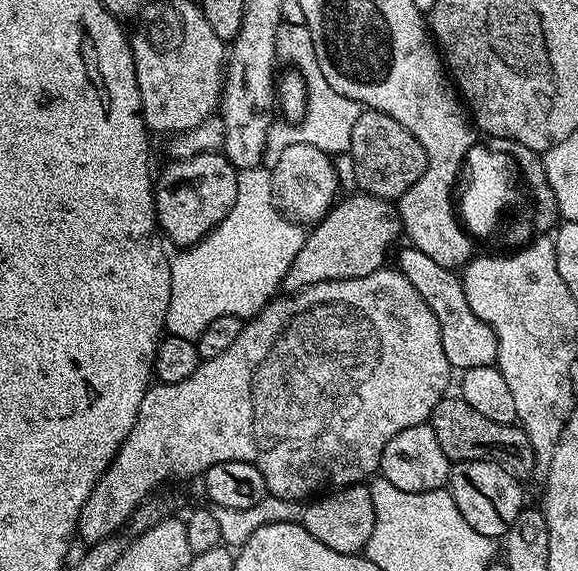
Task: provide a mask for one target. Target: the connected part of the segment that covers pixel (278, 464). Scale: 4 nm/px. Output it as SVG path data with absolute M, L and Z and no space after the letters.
M380 269L352 279L322 279L320 283L303 287L297 292L280 294L244 322L241 333L237 333L237 341L233 341L233 345L229 345L225 353L202 360L199 368L189 377L185 377L185 381L156 382L148 386L145 397L141 397L141 409L137 409L137 421L133 429L129 429L129 437L121 445L115 460L97 481L93 493L89 493L89 501L85 501L81 509L78 538L83 538L84 544L87 545L112 538L126 528L133 509L137 509L146 499L156 494L162 488L159 487L162 483L167 483L170 479L202 476L215 463L225 461L245 461L253 465L265 477L268 492L282 499L303 501L328 489L354 487L370 480L378 472L385 445L389 445L389 441L393 441L393 437L401 433L401 429L409 429L413 425L430 420L437 401L441 401L448 394L447 386L451 383L451 375L453 376L453 368L445 357L445 349L441 349L441 329L437 325L437 317L433 317L433 309L429 309L429 305L421 301L421 293L417 293L417 289L409 285L409 281L398 269L387 270Z

